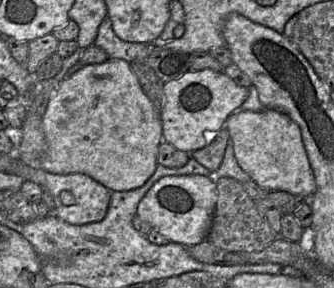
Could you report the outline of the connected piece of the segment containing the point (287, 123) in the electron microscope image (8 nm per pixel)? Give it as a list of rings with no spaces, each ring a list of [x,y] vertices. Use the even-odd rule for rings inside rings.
[[[265,108],[260,112],[232,113],[225,122],[239,166],[261,187],[293,195],[314,195],[314,172],[303,144],[300,127],[282,112]]]

